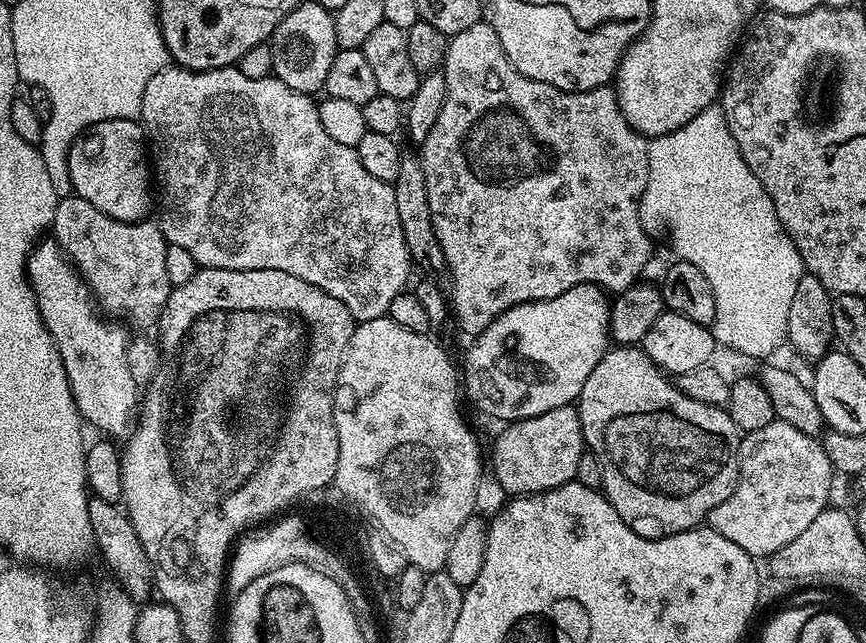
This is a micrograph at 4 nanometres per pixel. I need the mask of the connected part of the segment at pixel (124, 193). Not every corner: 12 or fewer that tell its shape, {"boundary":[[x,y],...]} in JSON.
{"boundary":[[108,119],[69,151],[73,193],[118,221],[147,219],[143,125]]}

